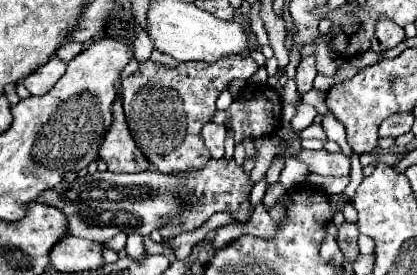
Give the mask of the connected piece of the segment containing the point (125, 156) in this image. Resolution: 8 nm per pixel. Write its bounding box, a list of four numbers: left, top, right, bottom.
[98,93,150,171]

